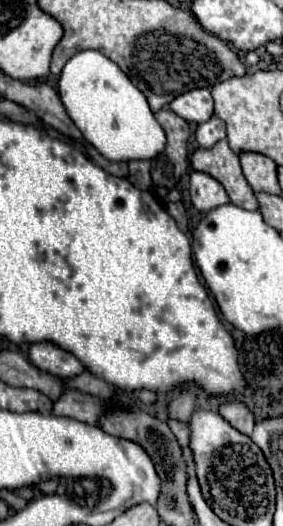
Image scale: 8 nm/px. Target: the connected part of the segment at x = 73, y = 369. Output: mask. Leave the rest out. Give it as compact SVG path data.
M50 342L32 344L28 350L28 356L36 368L50 372L58 378L74 378L84 372L84 366L76 356L68 354L66 350L60 350Z

